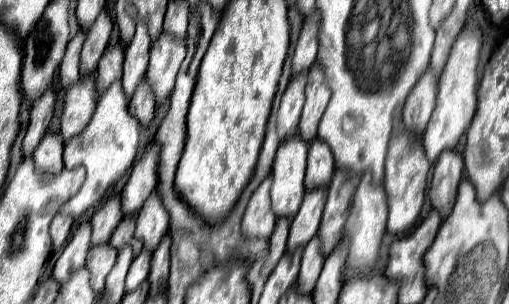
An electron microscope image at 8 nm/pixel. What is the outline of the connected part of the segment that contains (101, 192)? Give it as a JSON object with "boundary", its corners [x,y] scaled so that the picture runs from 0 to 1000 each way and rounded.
{"boundary":[[[226,263],[210,289],[210,303],[198,316],[198,329],[191,336],[191,362],[187,362],[179,401],[171,408],[171,421],[151,454],[143,454],[128,474],[128,500],[124,500],[128,553],[167,546],[171,586],[167,586],[159,625],[143,651],[136,651],[112,678],[112,697],[136,704],[143,717],[163,711],[175,684],[194,678],[202,645],[218,625],[218,612],[261,546],[269,487],[273,487],[273,401],[253,375],[250,349],[253,349],[253,336],[246,322],[238,270]]]}

